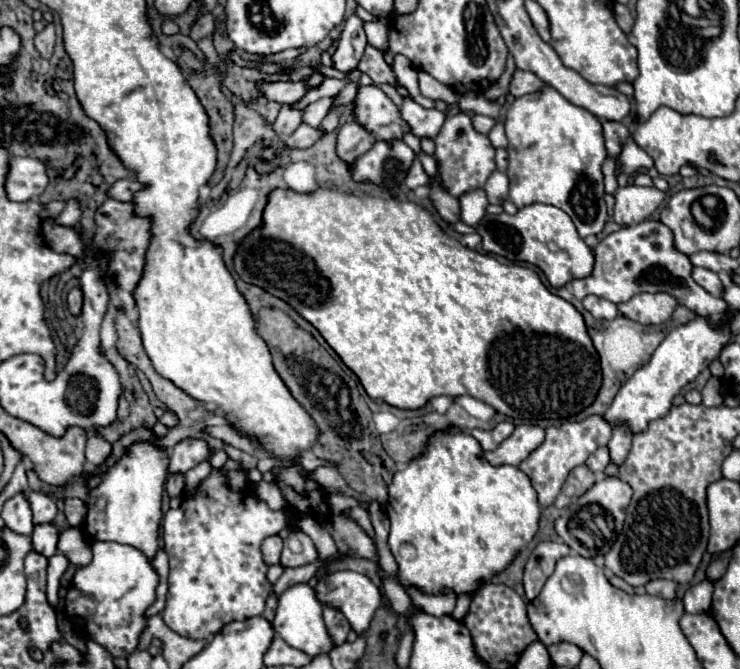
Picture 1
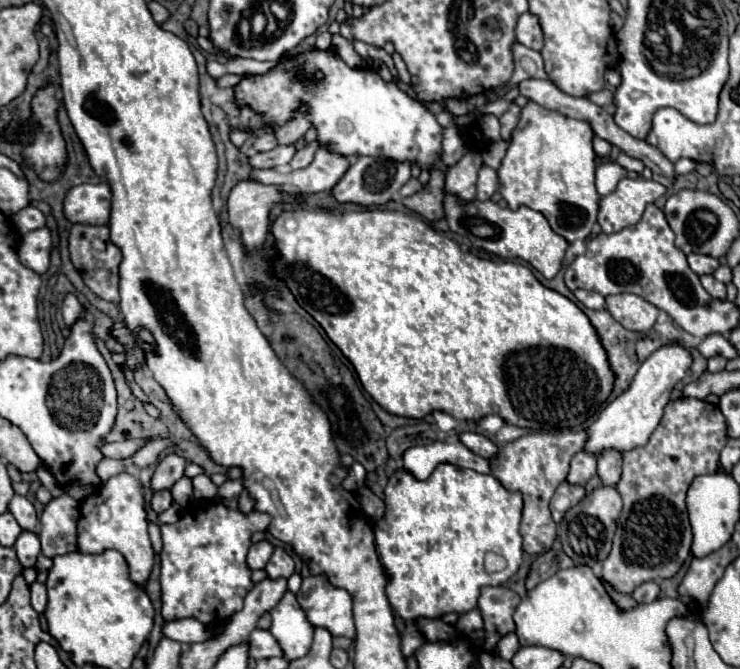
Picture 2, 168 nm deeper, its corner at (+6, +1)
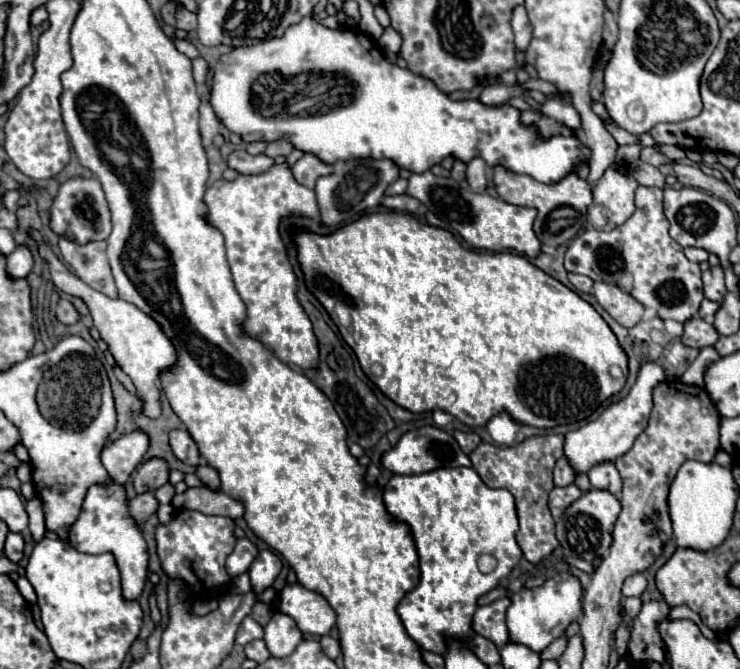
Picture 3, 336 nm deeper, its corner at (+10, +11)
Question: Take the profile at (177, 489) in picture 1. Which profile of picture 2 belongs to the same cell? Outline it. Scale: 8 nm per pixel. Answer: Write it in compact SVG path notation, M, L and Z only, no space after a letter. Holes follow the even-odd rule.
M170 489L154 493L154 497L152 497L152 509L154 509L156 513L166 511L170 505L172 505L172 493L170 493Z

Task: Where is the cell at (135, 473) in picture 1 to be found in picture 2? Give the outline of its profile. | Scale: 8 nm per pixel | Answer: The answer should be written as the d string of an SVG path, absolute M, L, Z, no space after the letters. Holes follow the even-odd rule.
M120 473L118 477L108 479L98 493L92 493L82 503L82 517L78 519L78 551L82 553L102 553L104 549L120 551L128 561L132 581L144 585L154 565L154 551L148 537L148 515L144 507L146 505L142 483L134 475Z

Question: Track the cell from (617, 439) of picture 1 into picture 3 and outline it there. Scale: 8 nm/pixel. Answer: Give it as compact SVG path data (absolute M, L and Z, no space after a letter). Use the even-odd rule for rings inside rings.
M598 463L588 471L588 479L592 483L594 489L604 489L610 491L614 495L620 495L622 489L622 479L618 469L614 467L614 463Z

